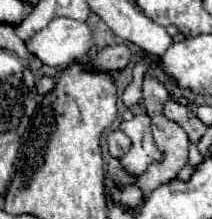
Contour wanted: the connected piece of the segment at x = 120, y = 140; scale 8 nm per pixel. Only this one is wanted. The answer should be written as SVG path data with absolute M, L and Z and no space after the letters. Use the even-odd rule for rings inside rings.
M113 131L113 133L109 133L107 143L109 143L109 153L111 153L111 157L123 157L123 155L129 151L129 147L131 147L131 139L129 139L123 131Z

